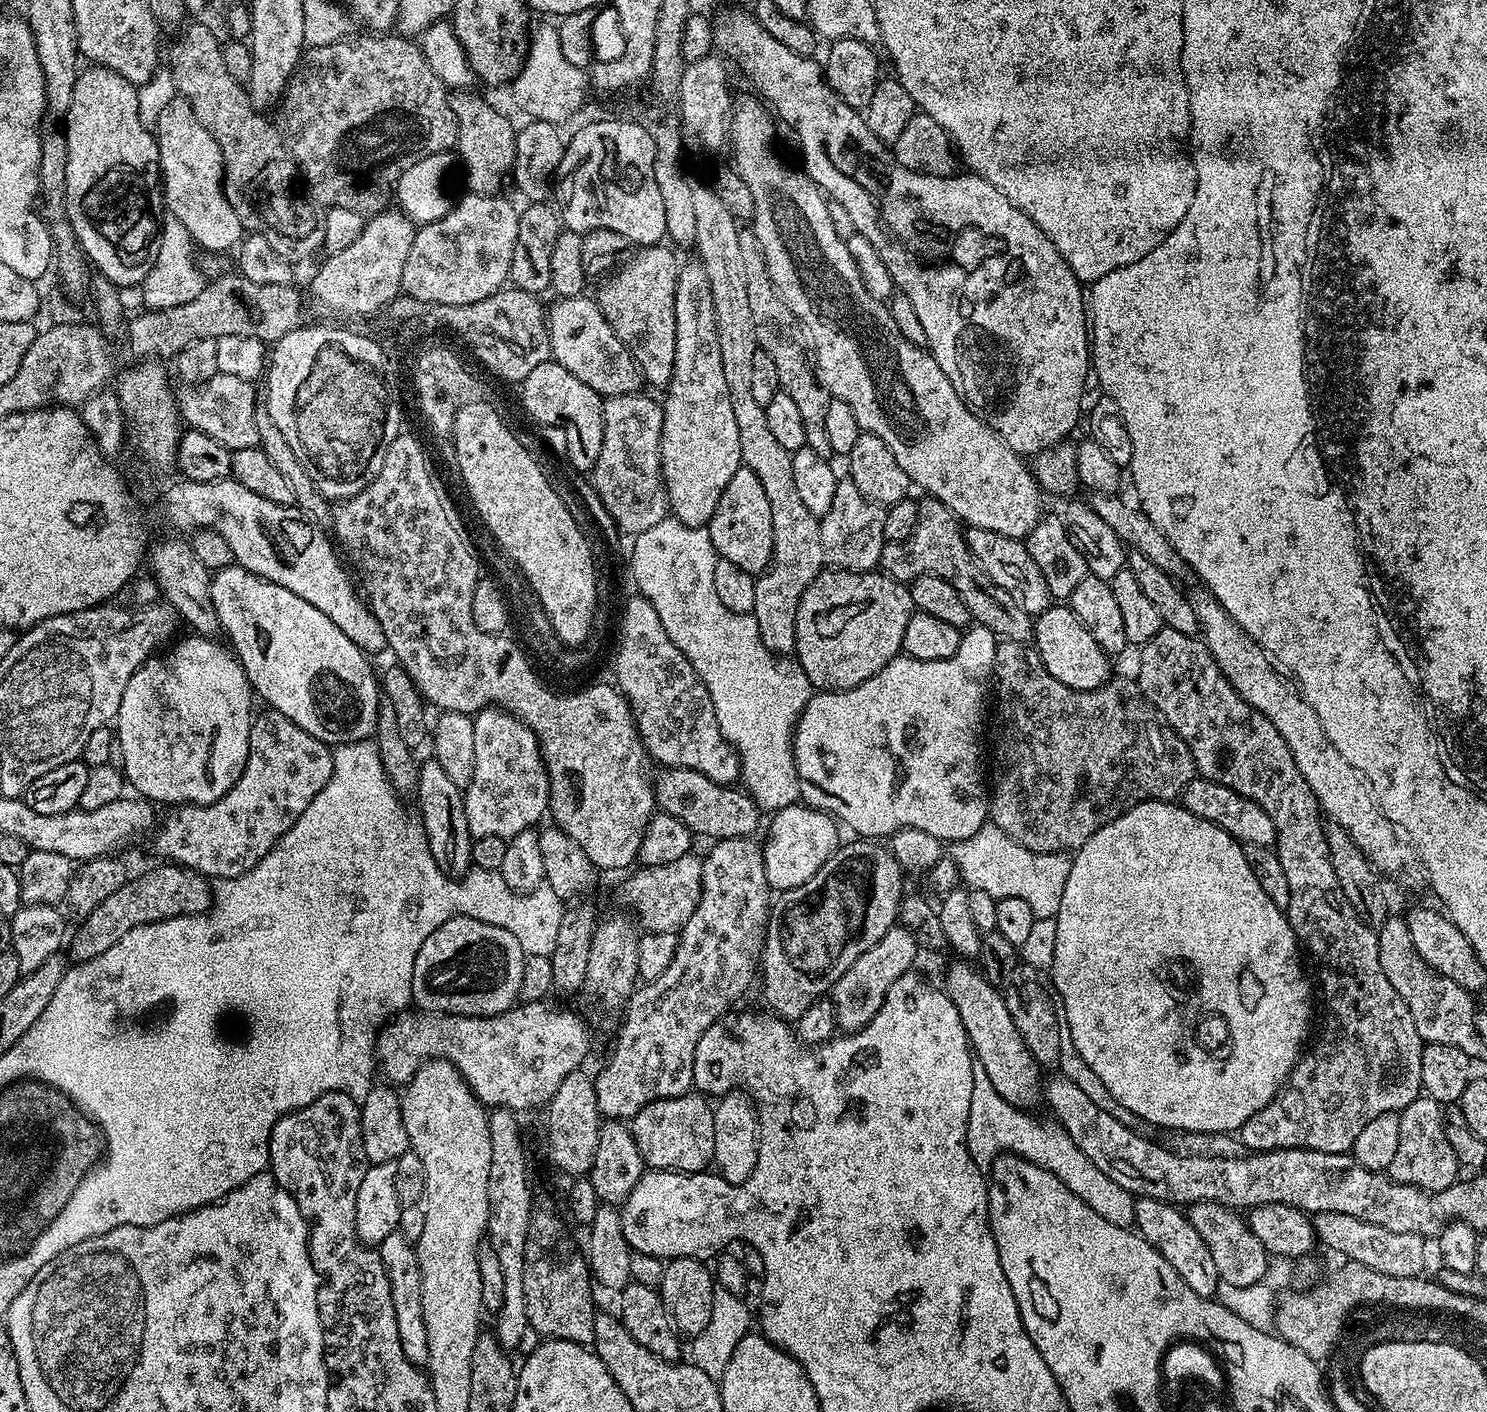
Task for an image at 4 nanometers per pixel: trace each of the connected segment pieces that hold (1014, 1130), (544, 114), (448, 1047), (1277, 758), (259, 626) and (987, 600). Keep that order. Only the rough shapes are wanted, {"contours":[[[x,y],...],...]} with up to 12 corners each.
{"contours":[[[973,1059],[966,1142],[981,1170],[1021,1156],[1094,1214],[1132,1228],[1136,1200],[1055,1122],[994,1090]],[[557,25],[535,29],[510,85],[525,117],[563,125],[589,91]],[[405,1010],[376,1038],[393,1085],[449,1060],[492,1108],[547,1105],[588,1056],[576,1012]],[[1163,627],[1145,698],[1276,831],[1328,1013],[1252,1154],[1351,1153],[1421,1096],[1418,1026],[1330,866],[1286,746],[1203,639]],[[235,562],[210,598],[253,693],[329,746],[375,733],[369,657]],[[924,498],[918,526],[885,543],[884,575],[946,578],[975,623],[1031,641],[1033,617],[972,556],[961,521]]]}

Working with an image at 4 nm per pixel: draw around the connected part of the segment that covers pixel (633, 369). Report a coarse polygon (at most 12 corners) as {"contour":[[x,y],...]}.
{"contour":[[592,298],[547,309],[551,359],[601,398],[641,387]]}

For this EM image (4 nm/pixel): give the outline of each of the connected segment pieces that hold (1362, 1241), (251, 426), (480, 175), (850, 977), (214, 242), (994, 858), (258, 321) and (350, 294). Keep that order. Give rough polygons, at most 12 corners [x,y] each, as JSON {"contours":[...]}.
{"contours":[[[1317,1212],[1317,1241],[1345,1261],[1419,1276],[1425,1237]],[[253,381],[179,389],[180,419],[232,452],[255,448]],[[452,94],[469,193],[509,179],[517,129],[480,96]],[[886,930],[830,998],[845,1033],[878,1014],[890,986],[913,971],[918,945]],[[190,102],[154,135],[167,211],[205,253],[242,229],[224,197],[224,155]],[[983,824],[946,852],[969,889],[1022,898],[1038,919],[1062,906],[1072,865]],[[209,279],[190,302],[128,324],[136,358],[252,336],[271,346],[301,323],[292,284]],[[375,213],[331,253],[312,296],[336,316],[372,316],[401,295],[417,225]]]}

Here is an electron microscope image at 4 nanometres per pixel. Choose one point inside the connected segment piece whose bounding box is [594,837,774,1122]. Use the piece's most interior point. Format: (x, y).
(719, 952)

